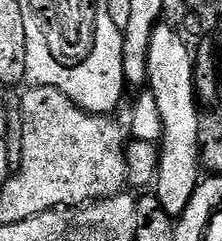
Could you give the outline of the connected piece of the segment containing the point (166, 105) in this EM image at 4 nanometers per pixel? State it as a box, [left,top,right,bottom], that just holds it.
[147,25,202,217]

